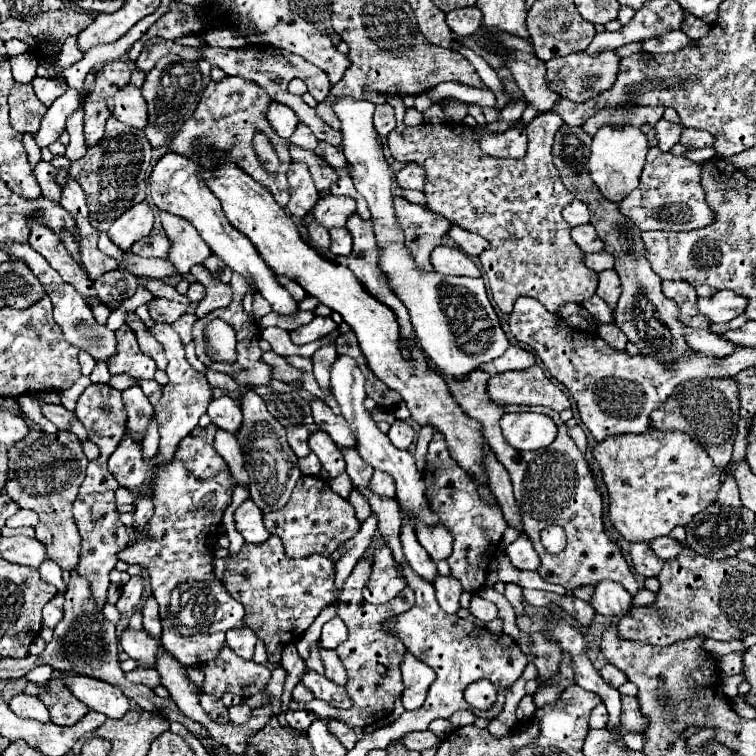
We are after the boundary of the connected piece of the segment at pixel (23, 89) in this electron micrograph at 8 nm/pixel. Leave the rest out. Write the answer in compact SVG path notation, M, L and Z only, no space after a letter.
M14 83L8 95L8 105L10 105L10 125L20 133L36 135L48 107L34 95L32 85Z

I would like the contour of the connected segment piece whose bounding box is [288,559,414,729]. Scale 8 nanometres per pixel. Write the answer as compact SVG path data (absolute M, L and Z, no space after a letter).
M362 559L354 567L352 575L346 579L344 589L340 593L340 605L338 605L338 617L348 627L348 639L336 647L336 653L348 671L346 691L354 703L352 709L336 711L334 707L324 707L324 701L318 701L318 699L312 699L310 703L296 703L294 699L290 699L290 705L288 705L290 709L312 711L318 717L340 717L340 721L344 721L348 727L354 727L354 729L362 729L366 725L378 723L382 721L382 717L388 717L392 713L396 697L400 697L404 691L402 675L400 675L400 661L404 657L406 647L396 635L384 629L384 623L394 615L402 615L410 611L410 607L414 605L414 595L412 595L412 589L406 587L396 599L388 603L381 605L366 603L362 597L362 587L368 581L368 575L370 575L370 563Z

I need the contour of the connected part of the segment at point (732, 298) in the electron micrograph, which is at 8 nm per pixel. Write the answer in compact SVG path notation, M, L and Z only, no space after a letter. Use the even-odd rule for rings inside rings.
M718 291L708 299L698 299L698 309L712 323L728 323L742 315L748 307L748 299L736 295L734 291Z

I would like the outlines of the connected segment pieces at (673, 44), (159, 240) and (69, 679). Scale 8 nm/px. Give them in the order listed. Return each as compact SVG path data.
M666 31L660 37L646 39L644 41L644 51L648 53L670 53L670 51L680 51L680 47L688 45L688 37L684 31Z
M148 235L148 237L140 239L136 245L132 245L130 251L140 255L140 257L166 259L168 257L168 237L164 237L164 235Z
M56 673L64 681L66 687L72 689L72 693L86 703L92 711L98 711L110 719L122 719L128 711L128 697L110 683L104 683L100 679L84 677L84 675L72 675L72 673Z

